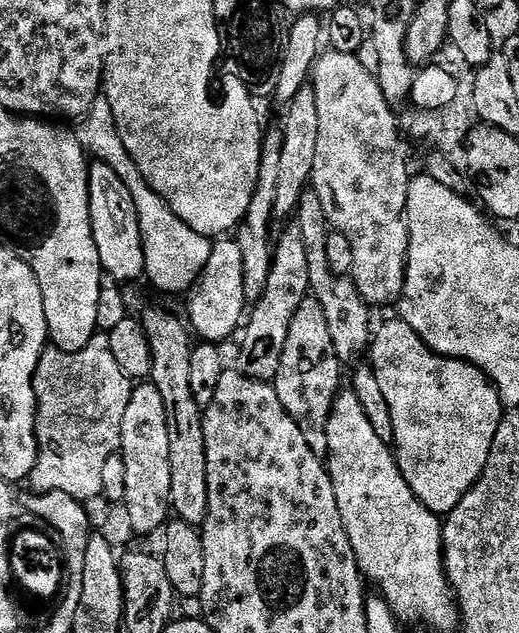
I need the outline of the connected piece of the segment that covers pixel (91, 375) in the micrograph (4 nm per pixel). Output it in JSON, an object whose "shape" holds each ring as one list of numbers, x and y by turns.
{"shape":[[98,333,94,335,92,341,86,347,79,349,79,353,63,353,58,347,52,345,46,346,44,353,39,357,39,365,35,369,33,388,35,389,35,397,37,398,37,420,35,421,37,463,33,467,32,473,29,474,27,480,28,486,33,486,34,489,32,490,40,494,51,494,58,491,59,493,67,493,68,497,80,501,88,501,87,499,95,497,98,498,103,489,103,469,107,466,107,457,118,454,121,449,123,417,127,414,127,401,131,401,131,393,134,389,134,384,123,373,123,369,119,369,119,364,115,361,115,356,111,353,108,334]]}

